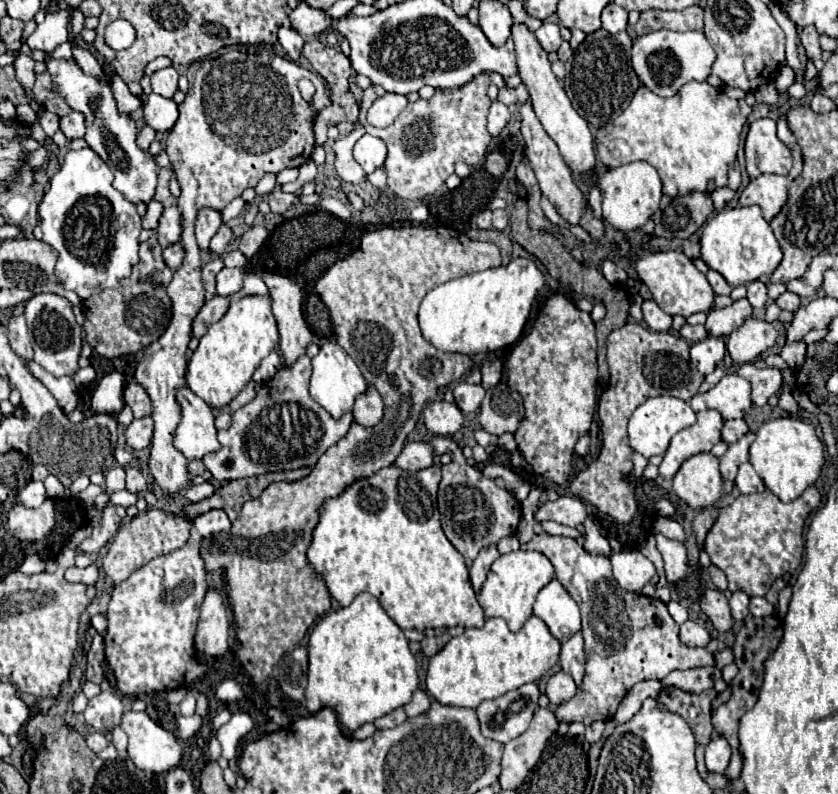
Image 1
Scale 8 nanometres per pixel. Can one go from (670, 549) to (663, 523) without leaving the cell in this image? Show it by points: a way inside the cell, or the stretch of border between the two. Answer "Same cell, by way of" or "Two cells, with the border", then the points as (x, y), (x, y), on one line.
Two cells, with the border (654, 532), (658, 531), (662, 534), (665, 534), (668, 538), (674, 540), (678, 539), (679, 542), (685, 542)

